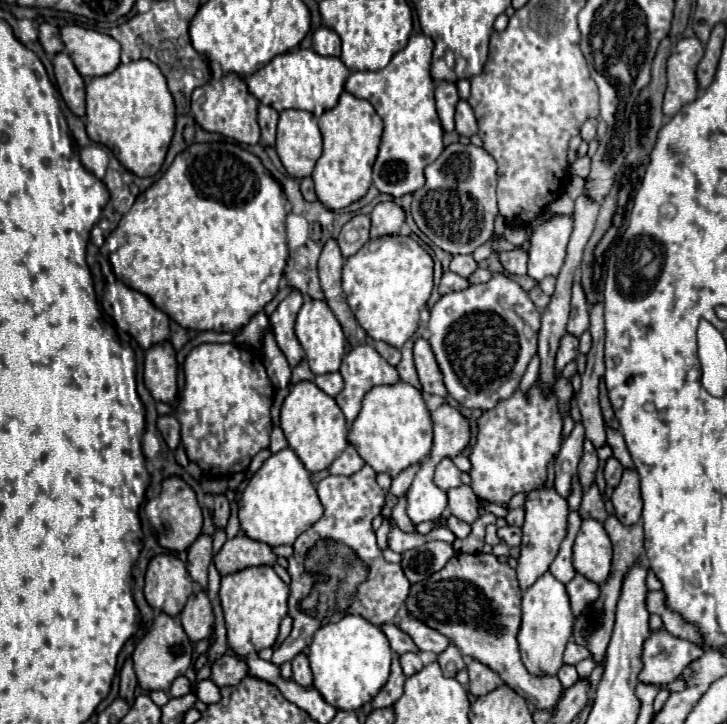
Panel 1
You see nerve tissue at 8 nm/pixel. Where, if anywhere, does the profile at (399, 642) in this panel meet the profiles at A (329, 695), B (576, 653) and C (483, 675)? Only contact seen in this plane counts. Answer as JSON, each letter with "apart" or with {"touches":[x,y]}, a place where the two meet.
{"A":{"touches":[386,638]},"B":"apart","C":"apart"}

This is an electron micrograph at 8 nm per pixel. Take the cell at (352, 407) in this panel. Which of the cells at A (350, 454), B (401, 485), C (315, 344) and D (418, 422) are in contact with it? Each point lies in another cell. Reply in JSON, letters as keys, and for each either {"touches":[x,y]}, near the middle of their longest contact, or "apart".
{"A":"apart","B":"apart","C":{"touches":[341,361]},"D":{"touches":[367,394]}}

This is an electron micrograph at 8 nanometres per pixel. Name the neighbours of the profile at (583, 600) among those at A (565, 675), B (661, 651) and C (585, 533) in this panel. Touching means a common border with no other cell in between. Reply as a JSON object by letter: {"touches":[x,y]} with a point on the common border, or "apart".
{"A":"apart","B":"apart","C":{"touches":[588,579]}}

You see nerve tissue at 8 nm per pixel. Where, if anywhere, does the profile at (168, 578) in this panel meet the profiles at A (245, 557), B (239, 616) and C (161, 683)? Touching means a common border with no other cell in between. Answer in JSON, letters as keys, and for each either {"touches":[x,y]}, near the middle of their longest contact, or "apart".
{"A":"apart","B":"apart","C":{"touches":[167,614]}}

